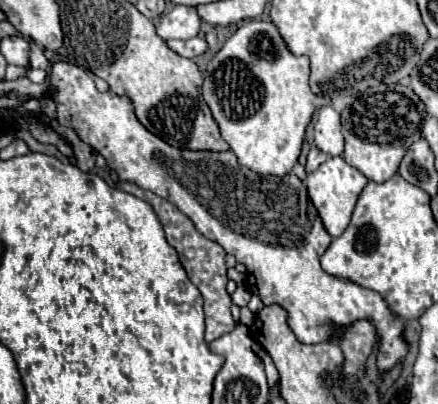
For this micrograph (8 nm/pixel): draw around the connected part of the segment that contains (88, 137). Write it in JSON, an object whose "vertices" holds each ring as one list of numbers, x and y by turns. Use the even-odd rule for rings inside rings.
{"vertices":[[66,62,52,64,50,82,56,88,54,102,58,108,58,122,74,128,74,132,86,144,90,144,96,152,100,152,106,158,108,166,114,168,122,180,134,182,140,188,150,190,162,196,164,200,170,200,196,224,196,228,204,236,218,242,228,254,232,254,240,264,244,264,248,268,250,290,258,294,266,306,280,304,288,312,288,326,300,342,304,344,326,342,330,338,332,326,350,324,352,320,360,320,360,318,370,318,378,328,378,348,380,348,378,368,382,372,390,370,408,352,408,344,402,340,402,324,392,316,386,300,378,292,364,288,356,282,350,282,346,278,332,276,322,270,320,256,328,250,332,236,318,222,316,214,310,216,310,212,314,210,310,206,306,186,294,172,286,176,262,176,242,166,236,154,230,150,228,152,192,152,192,150,172,148,158,136,150,134,136,120,130,100,124,100,112,92,106,92,106,94,98,92,94,86,94,80,74,64,66,64]]}

